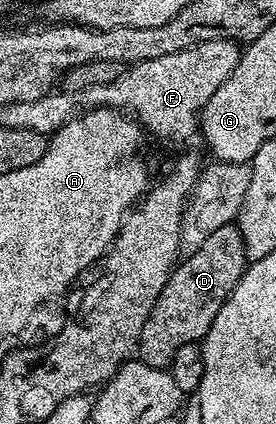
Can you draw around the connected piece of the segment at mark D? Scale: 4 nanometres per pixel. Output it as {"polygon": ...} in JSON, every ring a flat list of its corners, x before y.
{"polygon":[[237,224,211,232,199,248,188,251,169,275,163,292,159,292,159,300,155,300,155,308,151,308,147,316,147,324,143,324,139,343,140,361,163,370,168,368,171,360,175,360,175,352,179,352,183,344,204,340,215,316,219,316,219,308,223,308,246,269,245,245,241,227]]}

